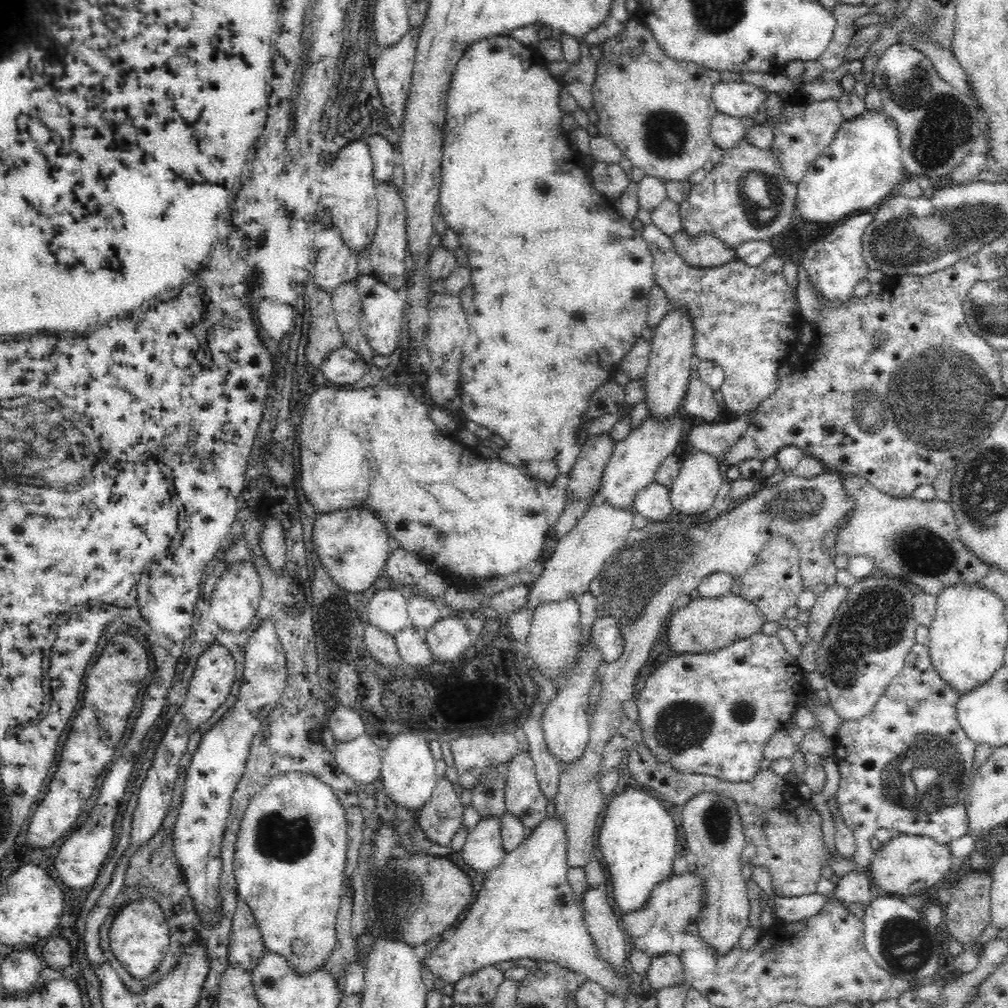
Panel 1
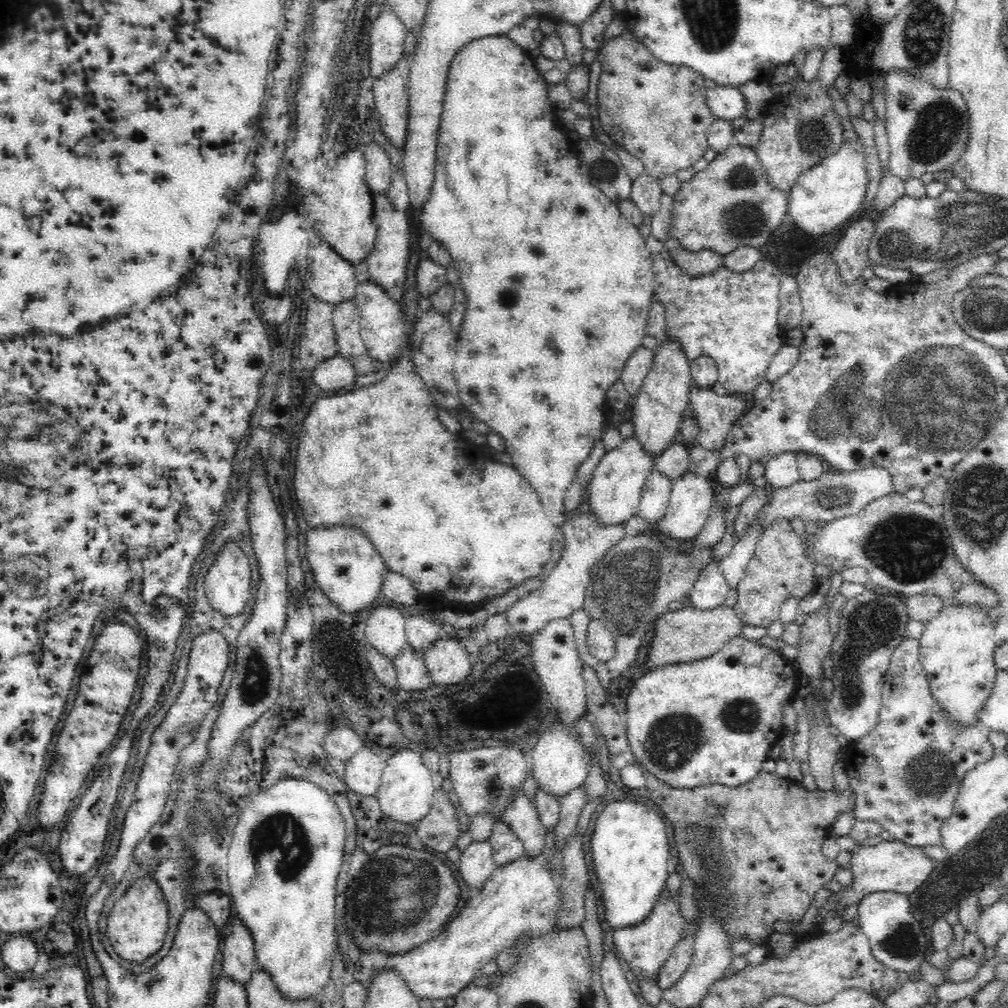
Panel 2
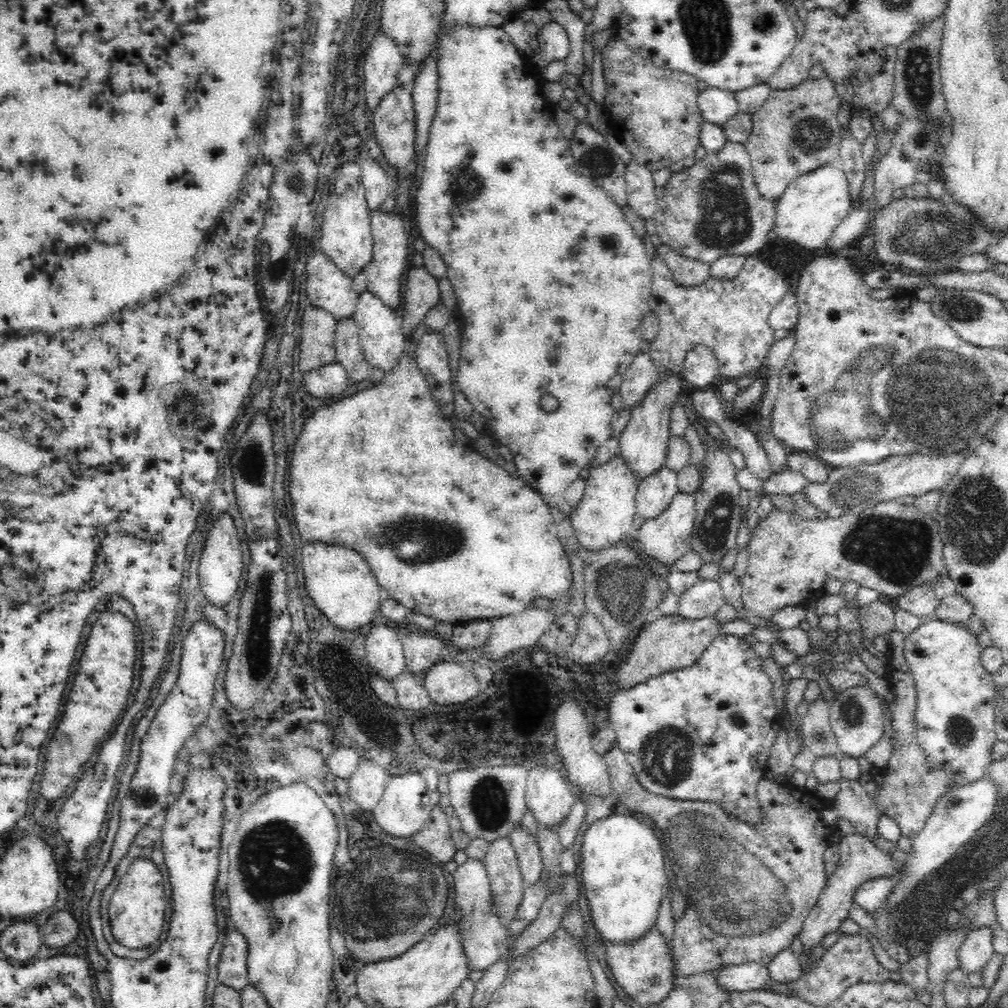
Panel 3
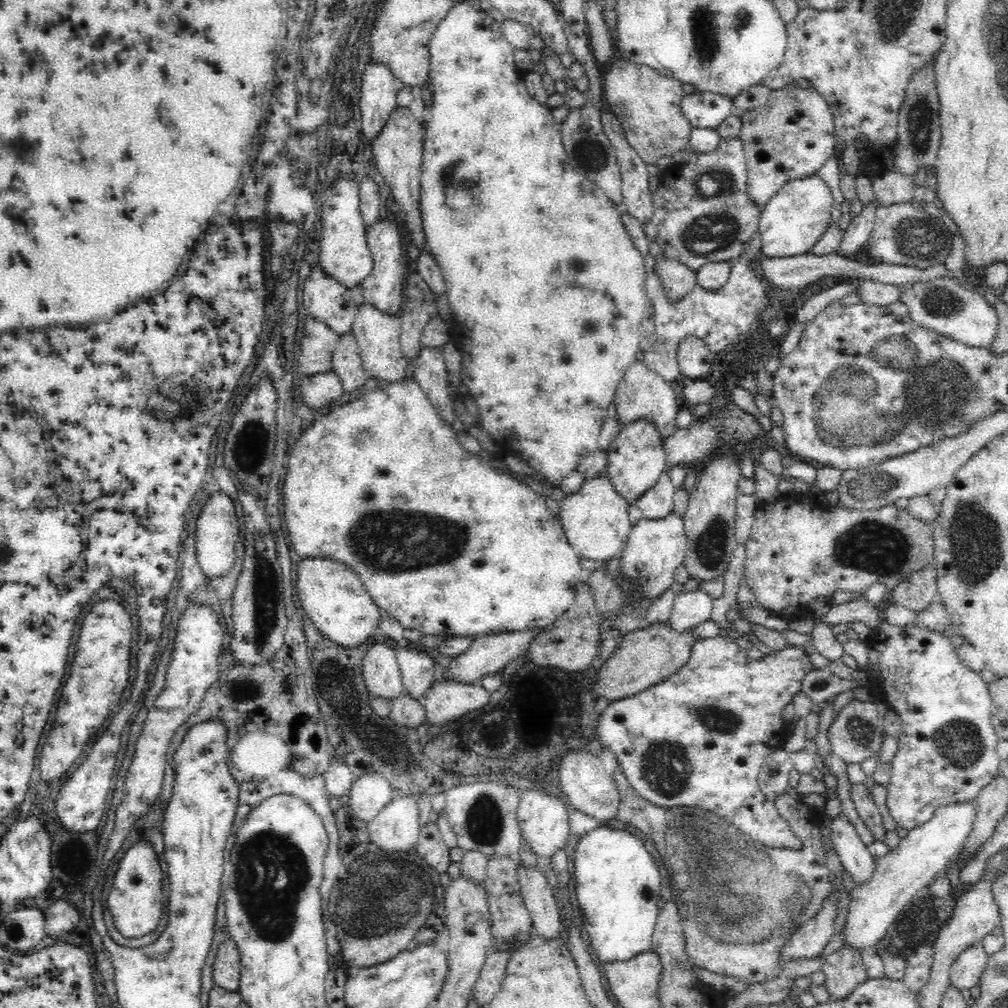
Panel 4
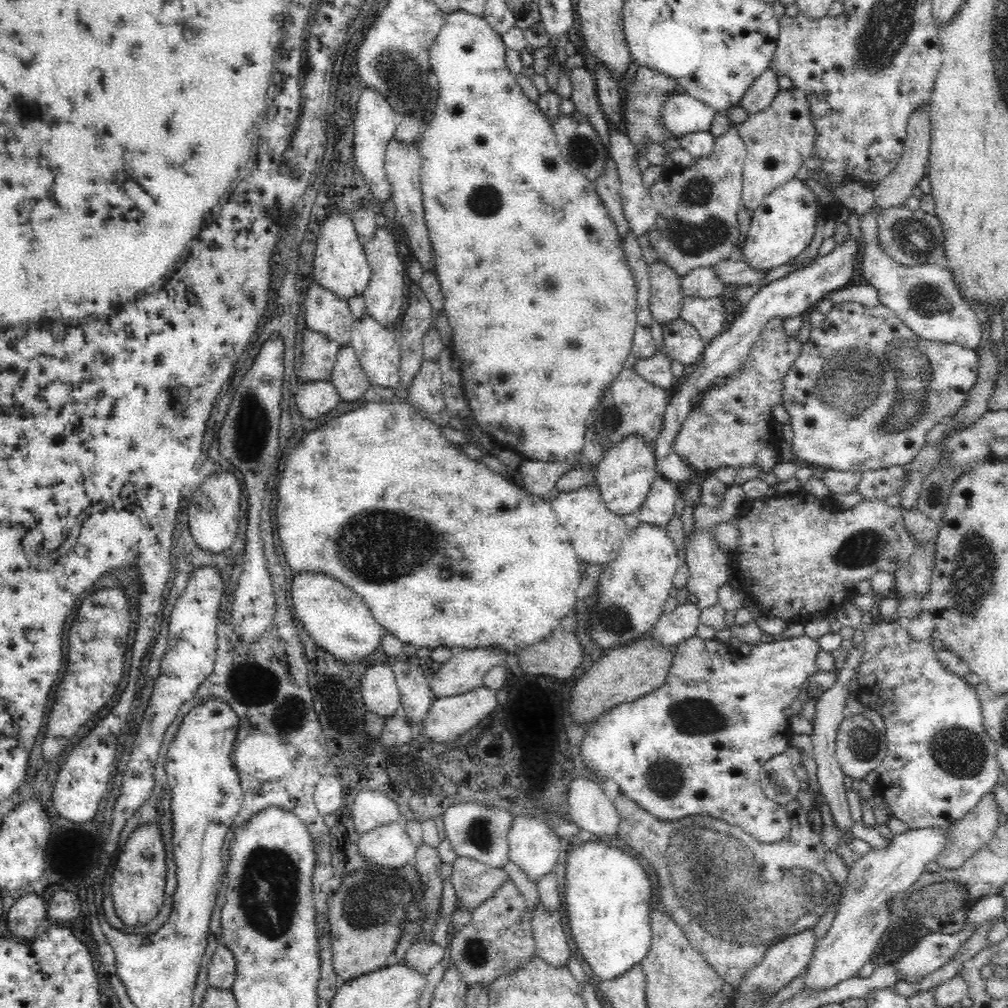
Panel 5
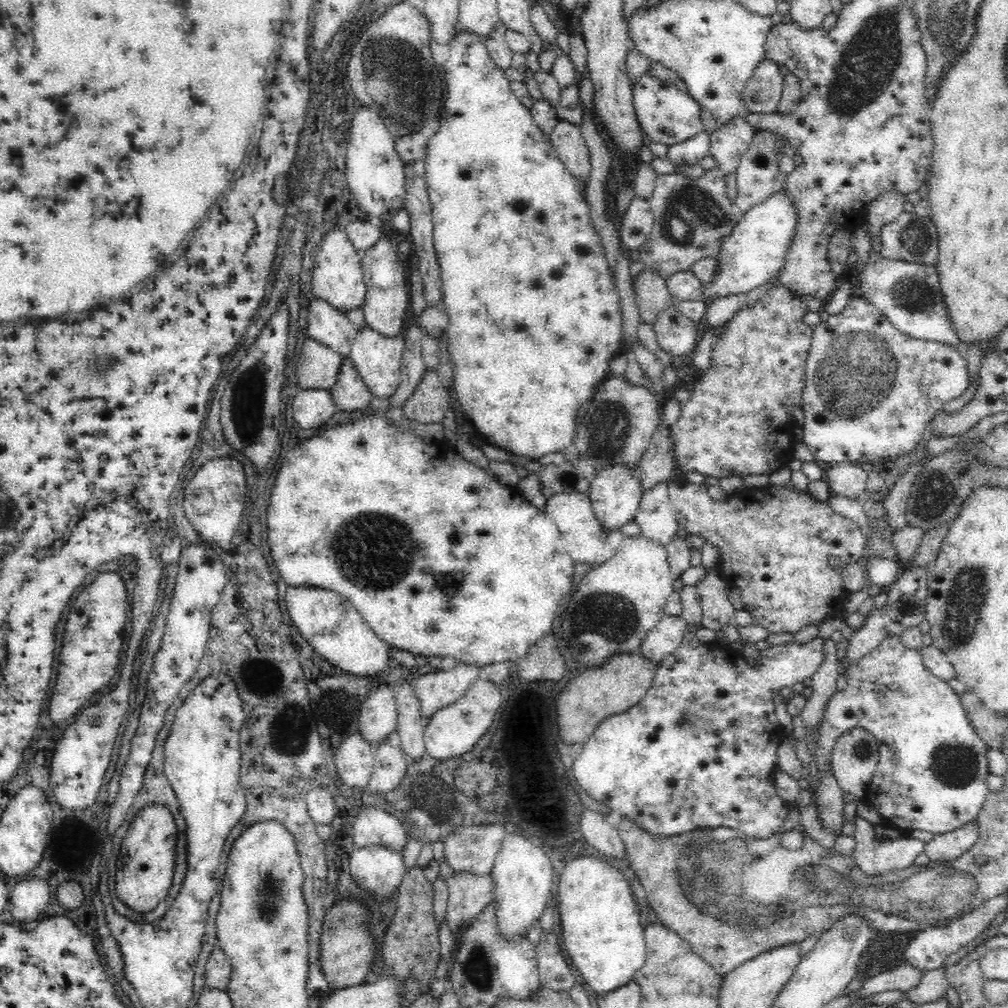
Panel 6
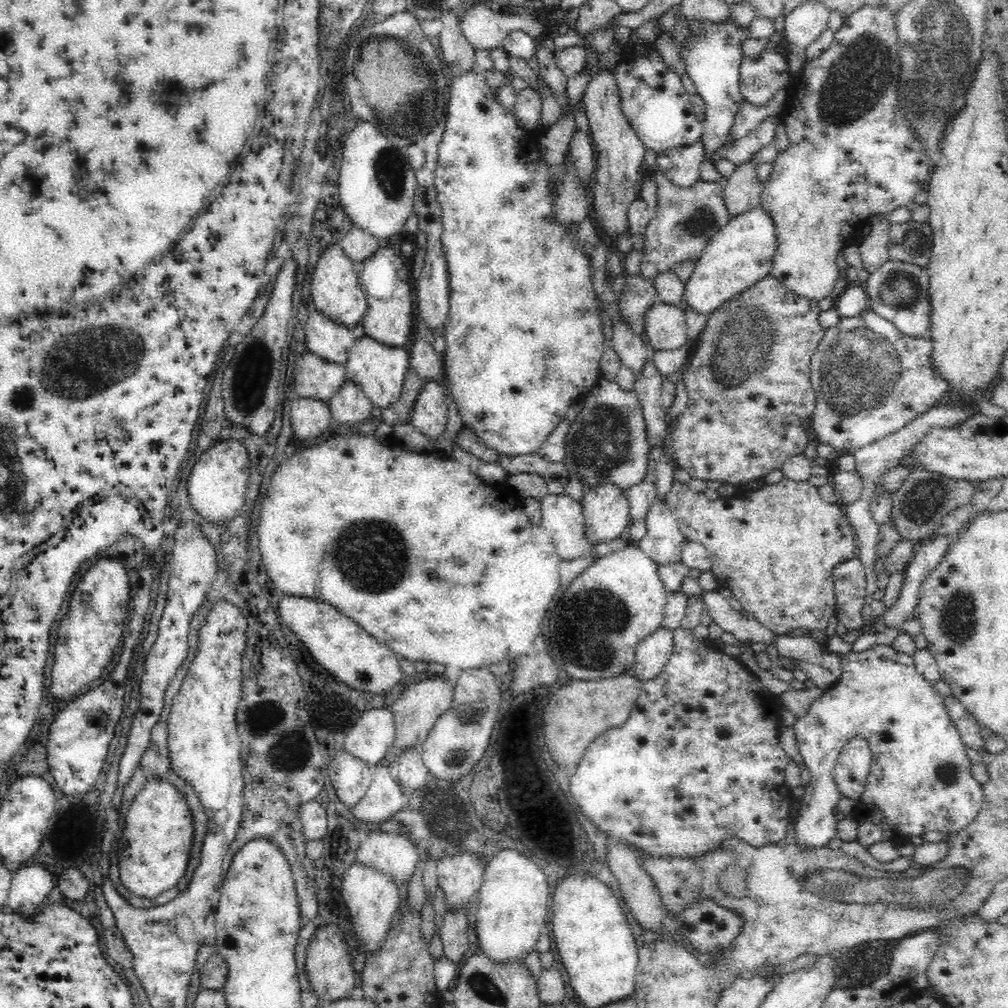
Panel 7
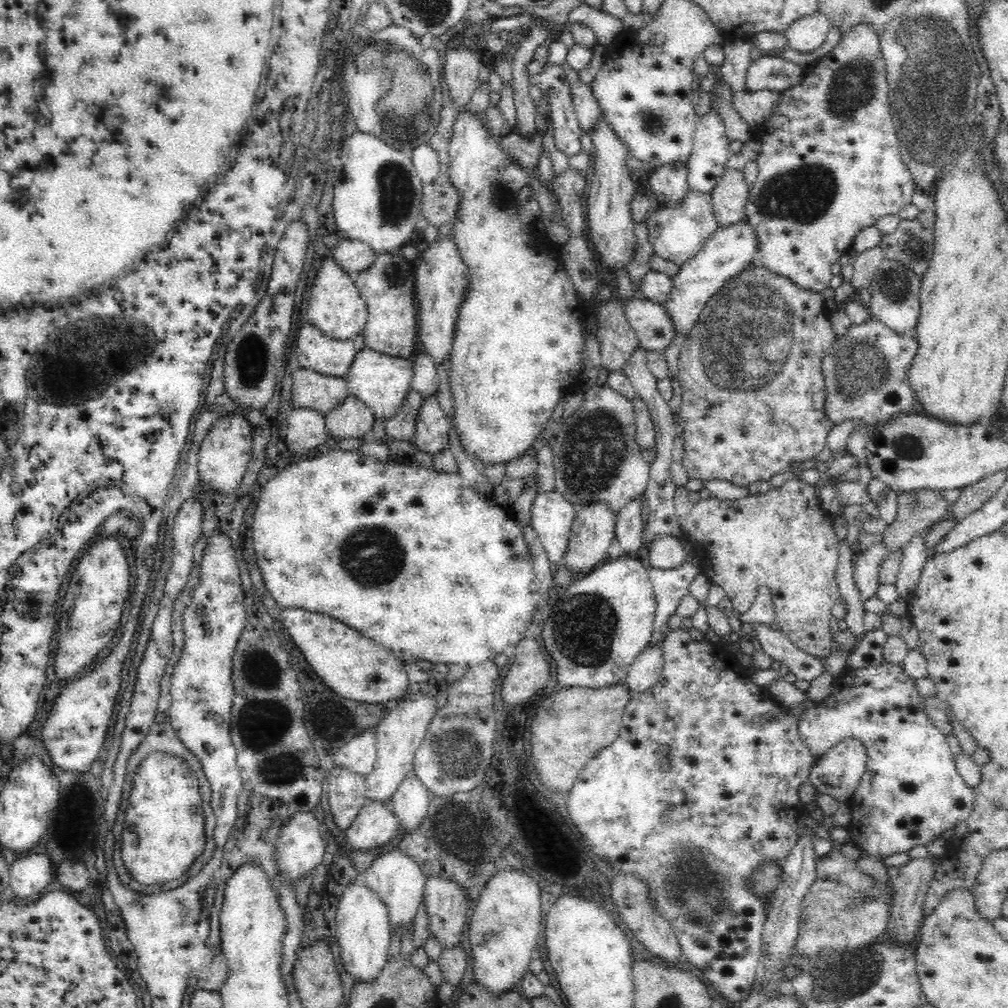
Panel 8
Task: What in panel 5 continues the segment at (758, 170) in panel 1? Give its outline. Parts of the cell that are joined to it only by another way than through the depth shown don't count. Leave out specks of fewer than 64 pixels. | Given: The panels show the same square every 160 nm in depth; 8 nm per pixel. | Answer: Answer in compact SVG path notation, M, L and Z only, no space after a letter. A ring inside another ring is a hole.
M730 127L722 136L716 137L714 150L708 156L694 158L694 164L688 167L674 164L665 169L664 178L649 188L657 210L656 220L649 232L652 248L658 252L658 261L665 262L683 276L700 266L713 266L737 255L740 238L738 210L743 206L743 164L746 155L747 148L736 127Z

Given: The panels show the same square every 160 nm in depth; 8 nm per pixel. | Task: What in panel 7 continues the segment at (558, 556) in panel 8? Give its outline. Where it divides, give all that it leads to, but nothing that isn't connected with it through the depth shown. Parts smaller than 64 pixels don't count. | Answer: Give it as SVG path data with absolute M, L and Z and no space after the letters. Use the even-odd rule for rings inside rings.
M548 493L544 498L541 498L541 503L543 514L541 525L556 545L562 560L574 560L586 555L596 559L602 558L617 550L622 550L624 546L629 544L627 537L618 537L606 542L589 542L585 535L582 503L576 498L570 498L567 494Z

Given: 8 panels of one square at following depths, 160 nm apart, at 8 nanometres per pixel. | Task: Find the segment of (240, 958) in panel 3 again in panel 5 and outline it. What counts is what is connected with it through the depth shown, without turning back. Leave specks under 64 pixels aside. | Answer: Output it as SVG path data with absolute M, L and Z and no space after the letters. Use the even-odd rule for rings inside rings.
M220 942L215 954L211 959L211 964L207 974L209 986L231 990L234 979L236 978L236 958L234 953Z

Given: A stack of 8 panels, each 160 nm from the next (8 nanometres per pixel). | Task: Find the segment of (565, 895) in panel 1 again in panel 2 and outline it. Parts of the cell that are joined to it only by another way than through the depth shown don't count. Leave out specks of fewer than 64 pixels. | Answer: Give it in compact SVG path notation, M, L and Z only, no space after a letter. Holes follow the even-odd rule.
M525 852L513 862L498 865L484 887L472 893L460 914L447 922L440 936L409 952L390 956L383 968L399 972L420 999L446 999L473 982L483 966L498 958L498 954L511 953L518 942L530 946L538 938L560 932L562 928L557 928L557 910L563 897L559 892L560 878L542 858L530 858Z

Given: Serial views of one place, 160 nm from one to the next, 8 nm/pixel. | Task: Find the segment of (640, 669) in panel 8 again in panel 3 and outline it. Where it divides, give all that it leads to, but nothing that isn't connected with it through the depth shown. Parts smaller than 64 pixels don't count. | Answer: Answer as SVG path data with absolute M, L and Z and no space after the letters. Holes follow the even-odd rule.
M717 577L699 578L681 595L677 614L690 620L715 615L726 603Z

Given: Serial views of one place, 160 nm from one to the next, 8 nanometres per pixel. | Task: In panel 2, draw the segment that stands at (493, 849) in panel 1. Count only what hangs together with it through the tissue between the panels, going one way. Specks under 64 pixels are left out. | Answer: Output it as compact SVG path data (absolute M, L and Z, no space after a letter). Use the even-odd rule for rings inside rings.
M490 840L472 841L462 852L460 876L473 891L482 889L497 868L493 854Z

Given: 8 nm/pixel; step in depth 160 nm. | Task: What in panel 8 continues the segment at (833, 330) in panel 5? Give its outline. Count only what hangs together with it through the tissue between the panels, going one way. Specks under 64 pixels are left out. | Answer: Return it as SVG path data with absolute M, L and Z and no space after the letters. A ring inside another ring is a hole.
M869 319L862 324L852 323L842 337L837 337L831 348L823 353L821 359L822 377L824 377L825 405L824 413L832 424L845 420L854 421L854 428L873 429L887 423L899 414L906 414L918 402L910 383L908 371L918 352L918 340L912 334L903 335L891 330L886 324Z

